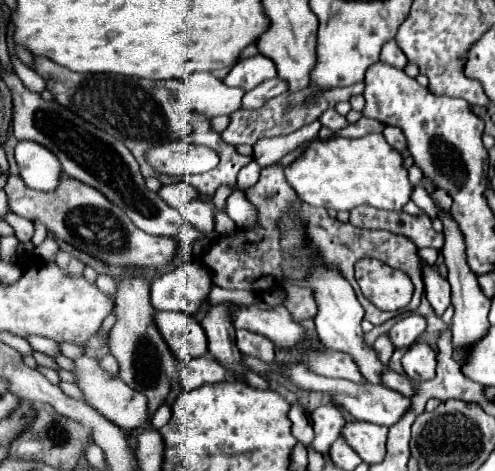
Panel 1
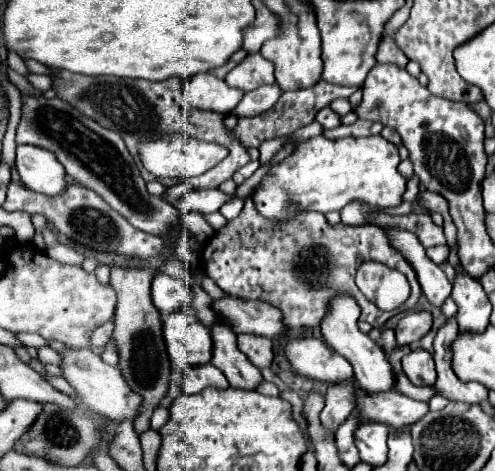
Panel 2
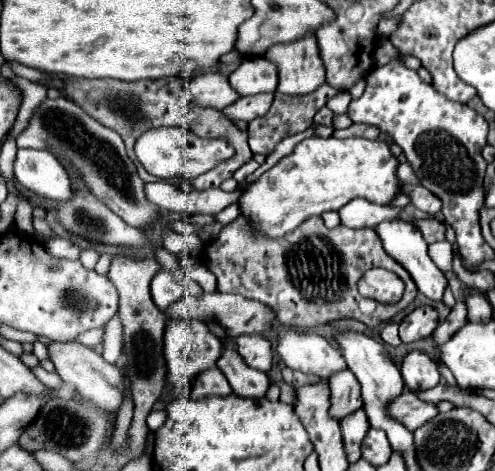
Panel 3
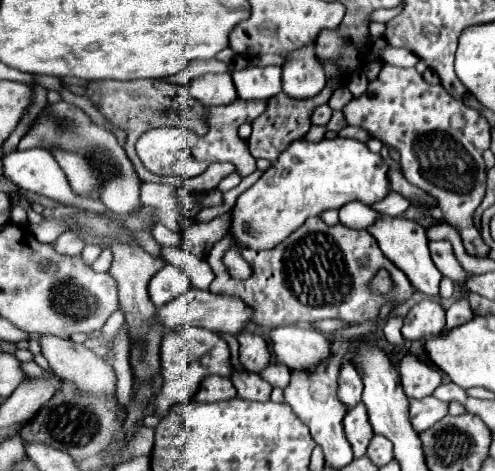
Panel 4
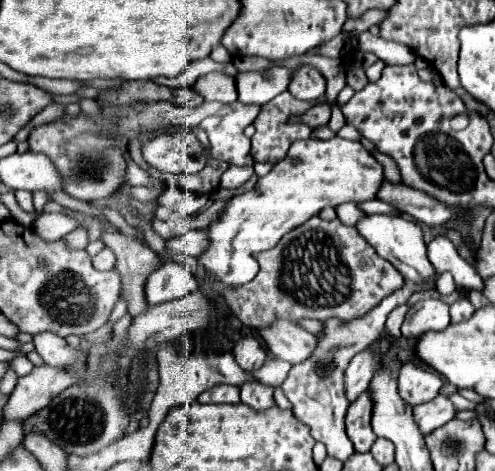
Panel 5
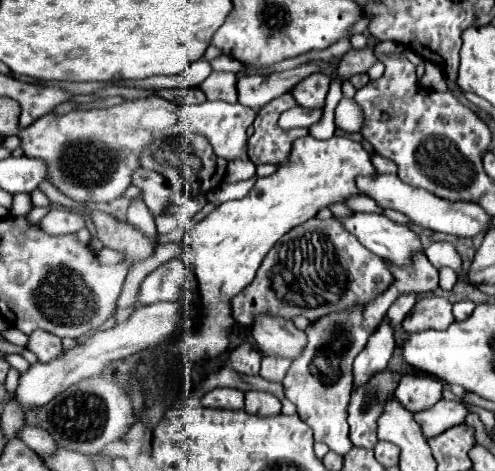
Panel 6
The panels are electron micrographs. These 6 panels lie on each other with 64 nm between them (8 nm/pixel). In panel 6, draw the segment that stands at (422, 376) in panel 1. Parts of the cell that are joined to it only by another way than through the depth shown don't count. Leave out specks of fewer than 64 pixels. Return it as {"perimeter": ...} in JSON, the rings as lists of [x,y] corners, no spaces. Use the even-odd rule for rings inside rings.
{"perimeter":[[[404,374],[396,388],[396,398],[408,412],[422,412],[442,398],[442,382],[428,374]]]}

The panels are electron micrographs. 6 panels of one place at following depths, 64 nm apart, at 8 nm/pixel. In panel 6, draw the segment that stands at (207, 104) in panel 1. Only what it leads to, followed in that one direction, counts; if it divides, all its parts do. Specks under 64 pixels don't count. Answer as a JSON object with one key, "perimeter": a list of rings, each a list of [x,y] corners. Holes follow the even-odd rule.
{"perimeter":[[[212,72],[202,84],[200,90],[206,94],[208,100],[224,100],[224,102],[238,102],[236,96],[236,76],[230,72]]]}

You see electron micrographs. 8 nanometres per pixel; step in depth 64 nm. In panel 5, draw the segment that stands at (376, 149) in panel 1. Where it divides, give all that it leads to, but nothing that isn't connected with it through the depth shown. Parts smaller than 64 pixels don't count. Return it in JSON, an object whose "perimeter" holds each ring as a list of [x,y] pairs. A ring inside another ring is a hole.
{"perimeter":[[[334,136],[330,140],[296,140],[286,158],[270,174],[258,178],[254,190],[234,196],[224,212],[208,224],[210,246],[196,256],[210,282],[242,286],[258,272],[254,254],[270,250],[290,230],[316,216],[326,206],[374,200],[384,180],[382,164],[360,144]]]}

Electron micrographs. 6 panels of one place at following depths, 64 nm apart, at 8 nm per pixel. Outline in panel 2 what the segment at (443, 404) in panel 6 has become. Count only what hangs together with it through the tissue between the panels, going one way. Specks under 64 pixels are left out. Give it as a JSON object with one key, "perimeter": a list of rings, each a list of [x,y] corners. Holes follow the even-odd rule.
{"perimeter":[[[358,390],[358,412],[372,422],[386,424],[390,428],[410,428],[416,420],[422,420],[430,406],[428,402],[412,400],[400,392],[382,392],[378,396]]]}

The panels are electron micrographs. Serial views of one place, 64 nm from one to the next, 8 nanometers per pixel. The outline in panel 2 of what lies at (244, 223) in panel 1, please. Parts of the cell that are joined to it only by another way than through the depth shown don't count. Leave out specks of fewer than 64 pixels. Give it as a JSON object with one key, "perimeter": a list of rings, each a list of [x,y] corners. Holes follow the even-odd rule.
{"perimeter":[[[234,198],[234,200],[226,202],[226,204],[220,208],[220,214],[222,214],[224,218],[236,218],[236,216],[240,214],[242,206],[244,206],[244,200],[240,200],[240,198]]]}

